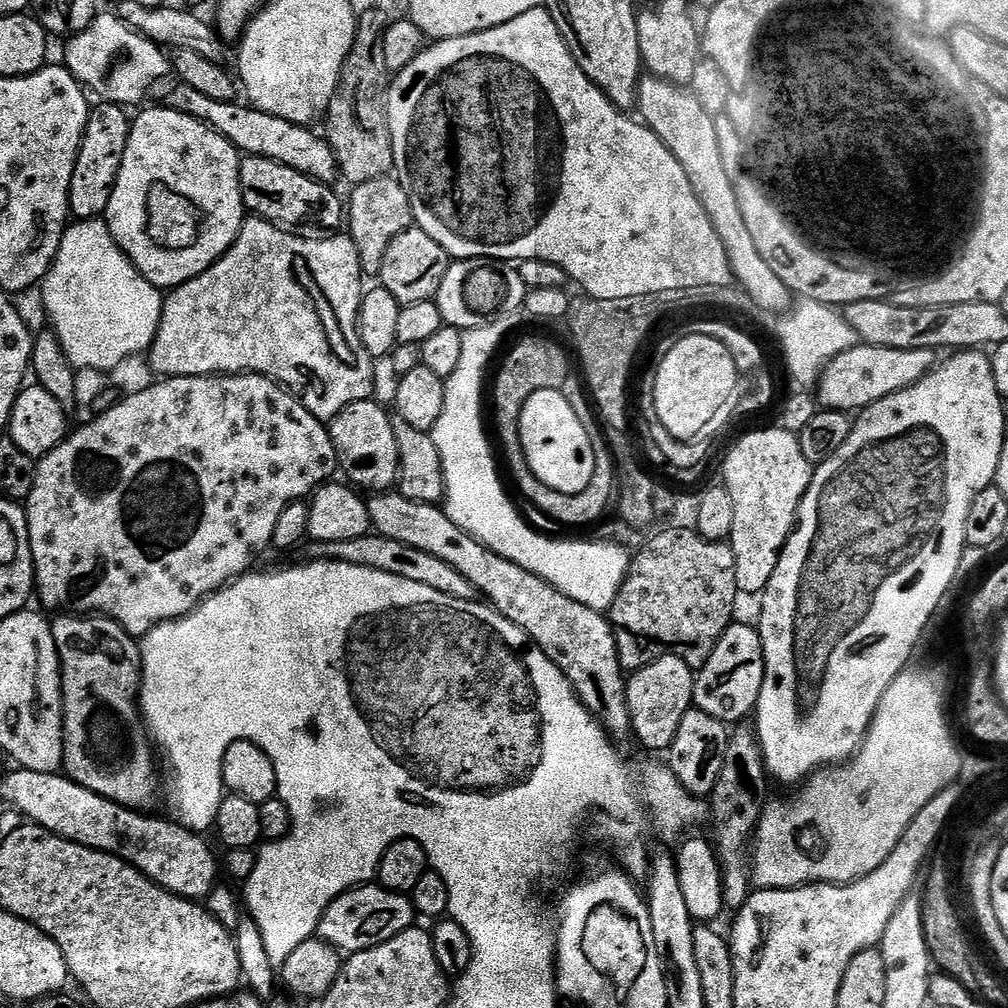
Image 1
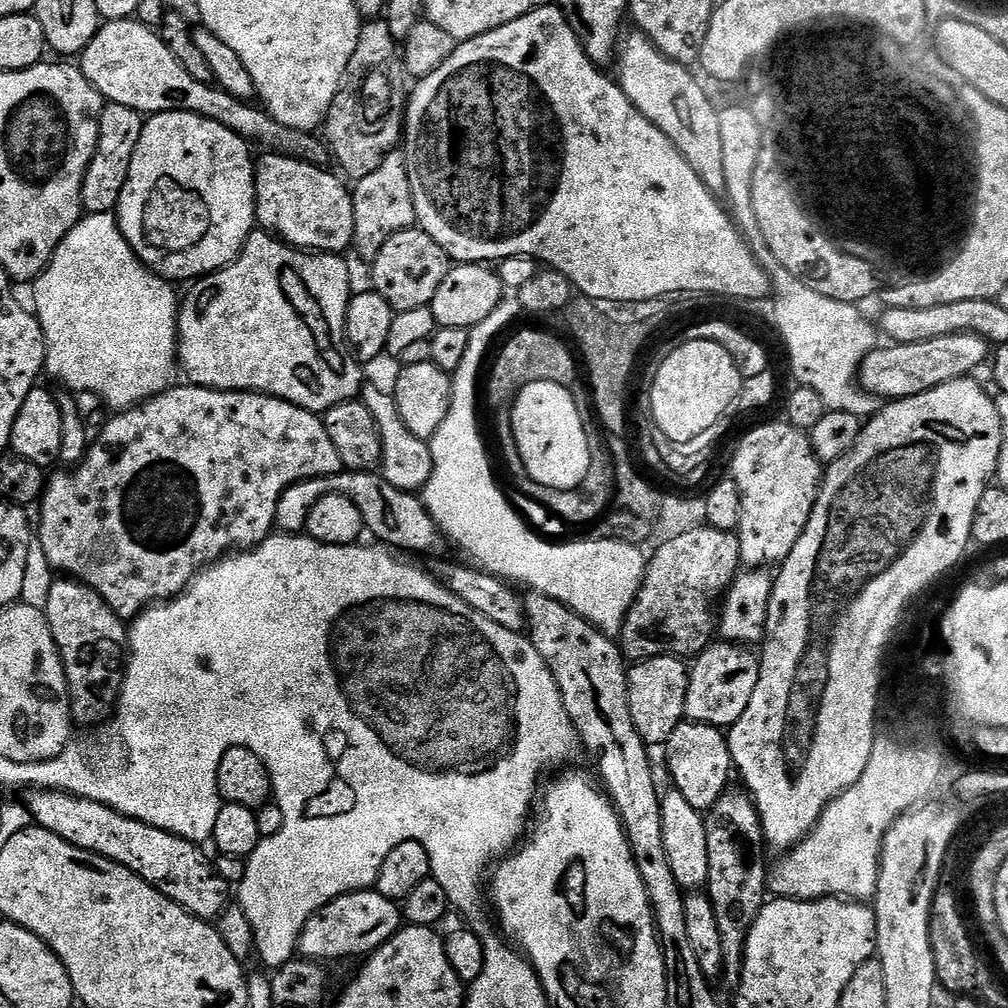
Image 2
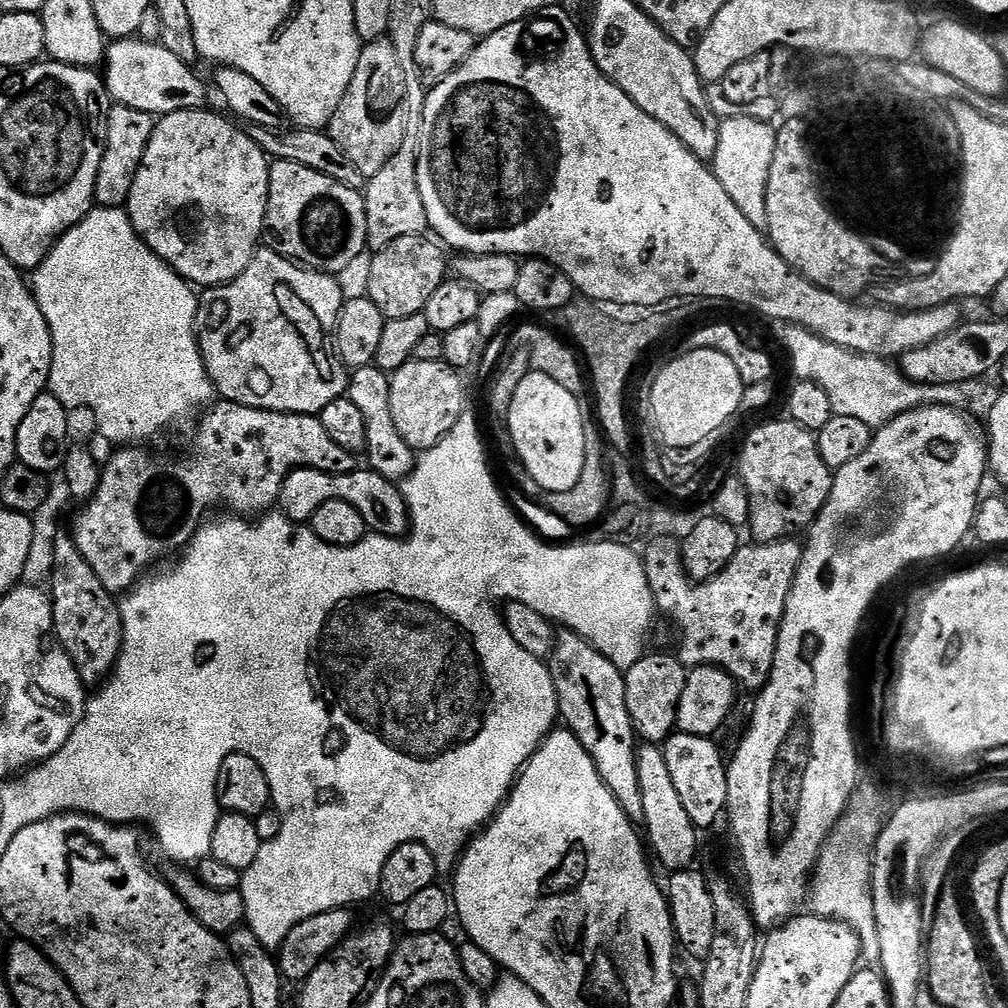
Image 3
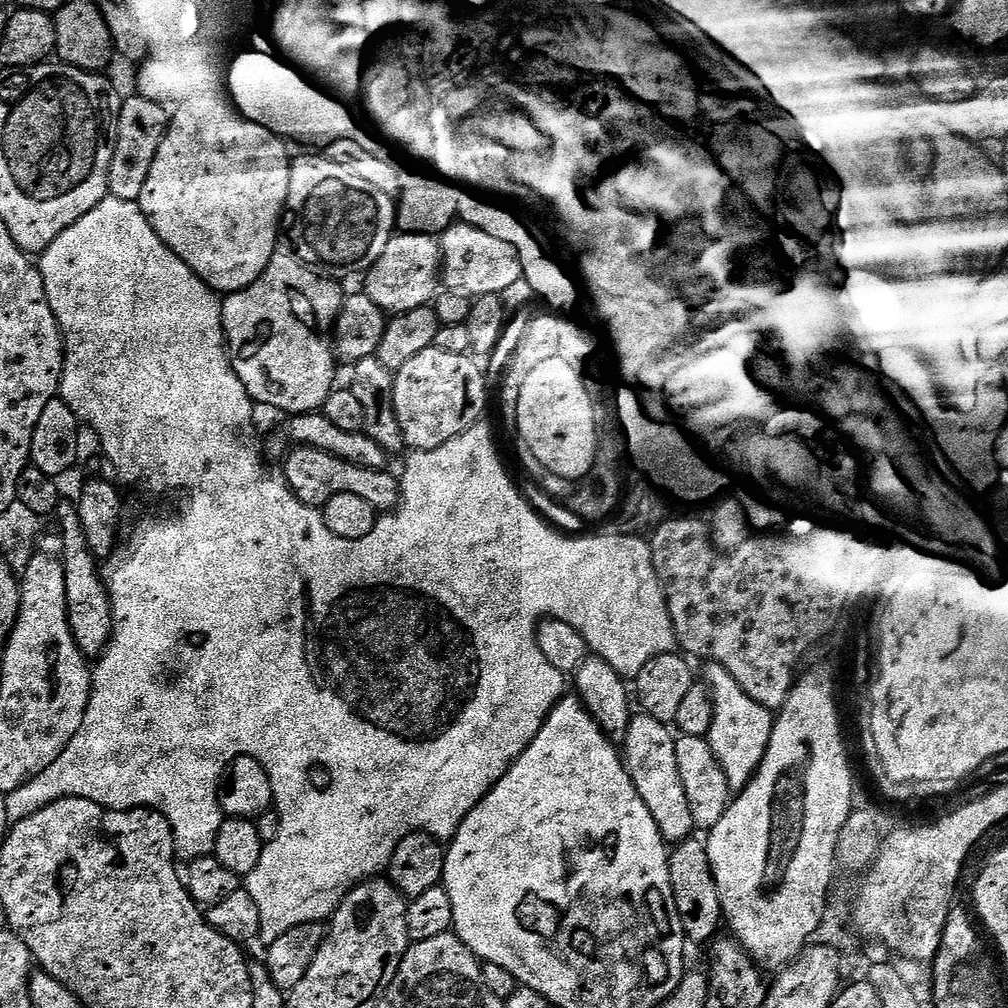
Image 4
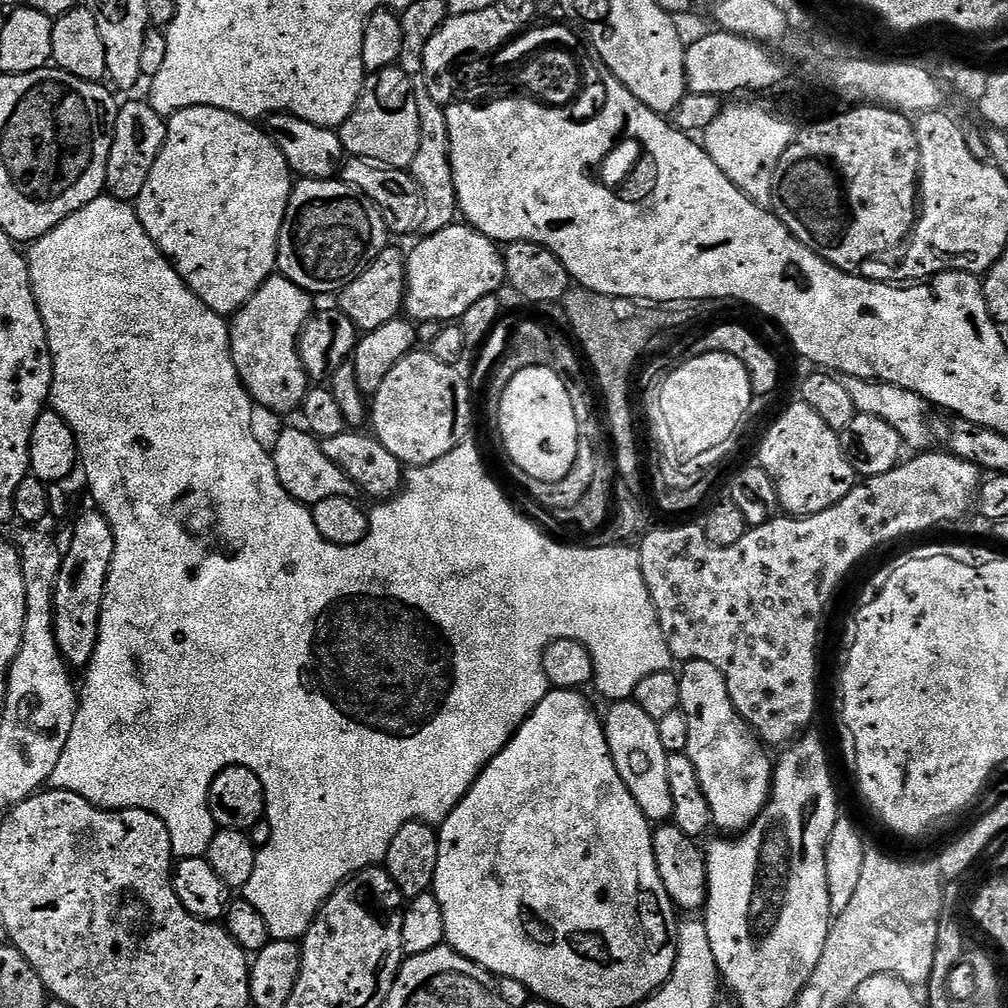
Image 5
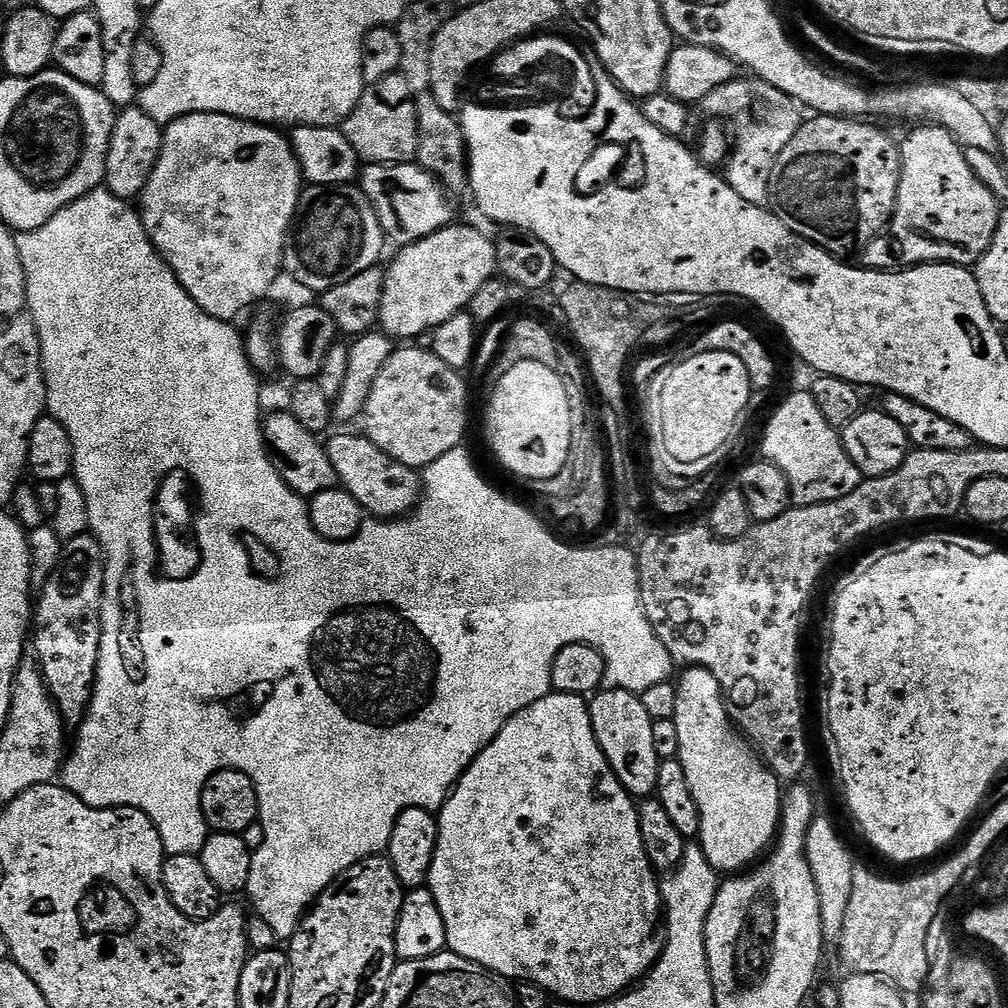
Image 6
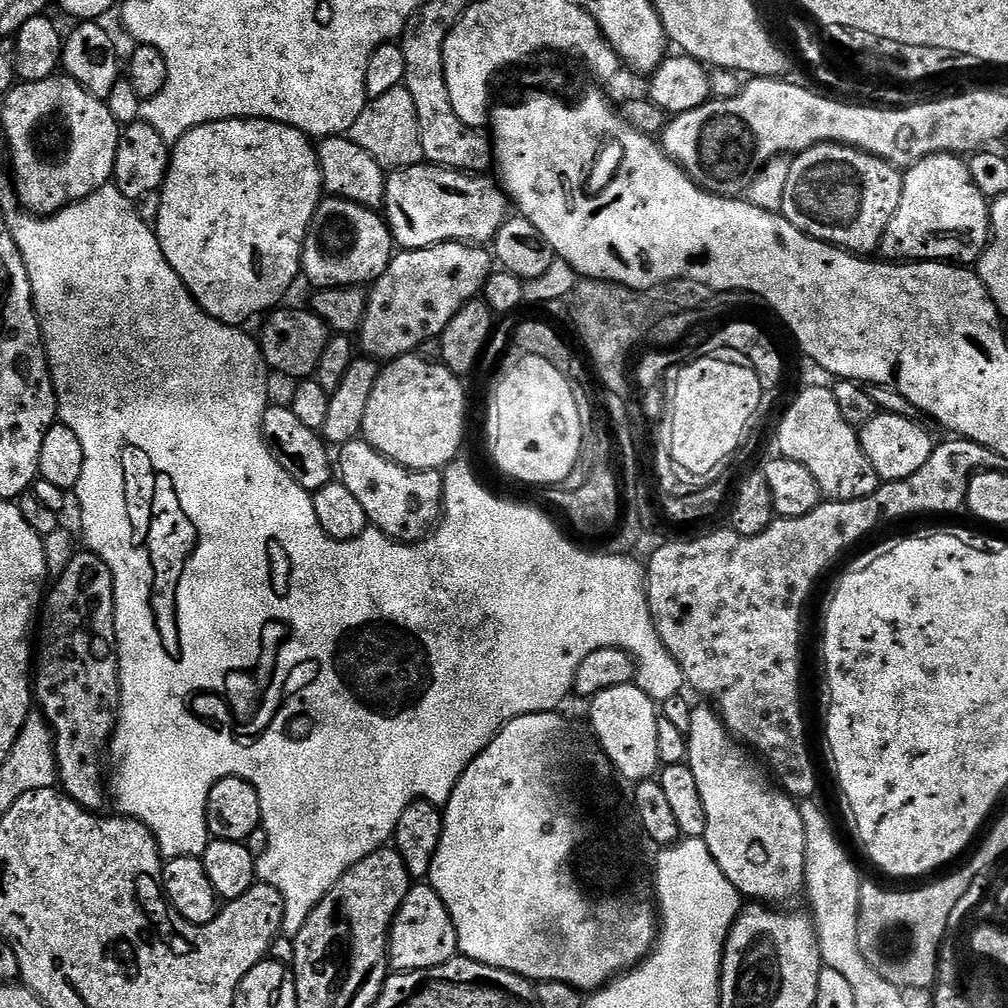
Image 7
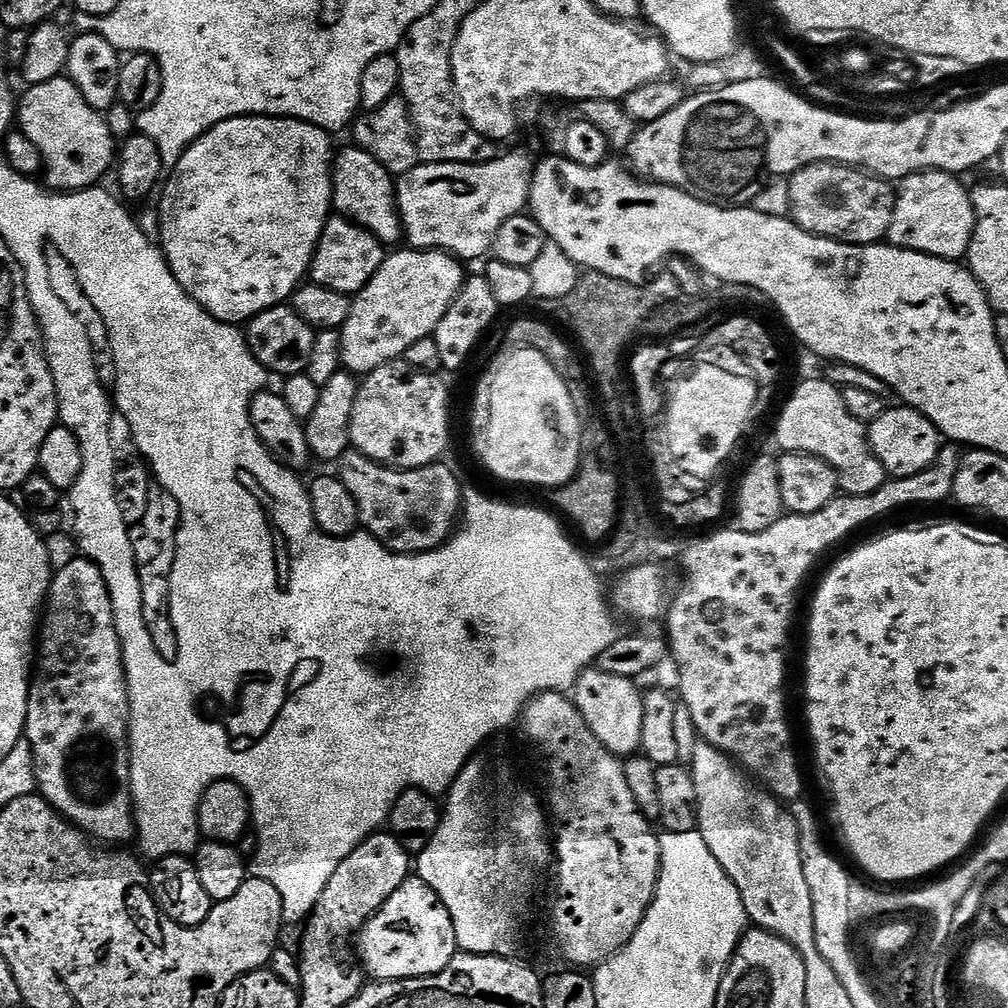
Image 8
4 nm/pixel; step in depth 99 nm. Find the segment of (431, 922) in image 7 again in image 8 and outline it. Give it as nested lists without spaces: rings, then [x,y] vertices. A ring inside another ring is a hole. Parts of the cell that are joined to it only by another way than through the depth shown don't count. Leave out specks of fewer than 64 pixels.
[[[410,878],[388,899],[384,907],[365,924],[359,940],[359,959],[367,975],[376,982],[434,976],[446,970],[458,955],[454,922],[446,906],[438,894],[434,894],[434,890],[418,878]]]

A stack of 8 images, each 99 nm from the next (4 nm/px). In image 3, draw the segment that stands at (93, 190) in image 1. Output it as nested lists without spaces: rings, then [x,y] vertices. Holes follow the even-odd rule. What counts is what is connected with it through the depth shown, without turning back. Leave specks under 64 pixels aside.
[[[113,103],[109,107],[102,166],[98,166],[96,179],[96,204],[99,207],[124,208],[127,205],[136,171],[140,168],[154,129],[156,129],[156,120],[148,112],[134,110],[125,104]]]

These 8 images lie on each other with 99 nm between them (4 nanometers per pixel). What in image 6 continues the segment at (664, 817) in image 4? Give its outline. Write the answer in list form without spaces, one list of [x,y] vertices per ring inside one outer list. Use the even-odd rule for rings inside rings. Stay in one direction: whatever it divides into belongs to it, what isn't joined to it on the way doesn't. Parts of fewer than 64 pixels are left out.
[[[604,690],[595,697],[595,700],[590,708],[594,734],[614,774],[633,797],[651,797],[656,791],[662,761],[658,750],[654,748],[654,722],[650,714],[646,714],[643,699],[634,692]]]

